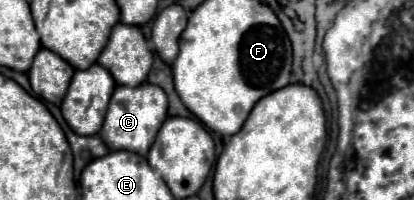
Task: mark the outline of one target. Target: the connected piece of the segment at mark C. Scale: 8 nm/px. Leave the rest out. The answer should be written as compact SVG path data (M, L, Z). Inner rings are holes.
M144 83L138 87L118 85L108 105L108 113L106 113L100 137L104 137L104 143L108 145L110 151L132 149L132 153L140 153L144 157L152 147L152 141L156 139L160 125L168 117L166 111L168 111L168 99L158 85L152 85L152 83Z

